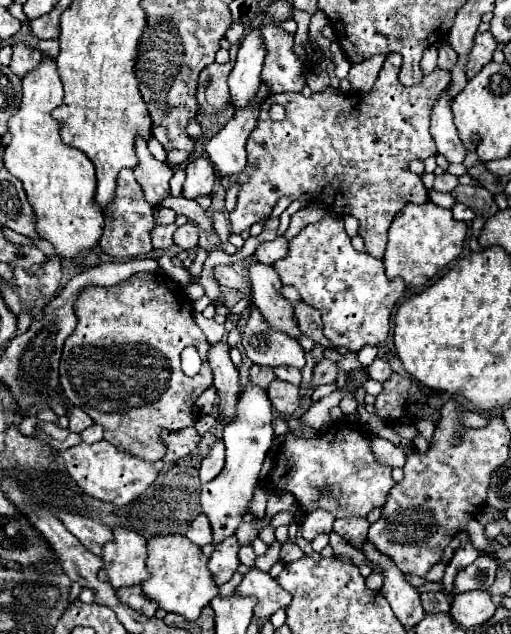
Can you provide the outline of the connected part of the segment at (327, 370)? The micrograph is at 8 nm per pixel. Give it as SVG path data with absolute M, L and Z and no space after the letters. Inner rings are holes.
M322 359L322 361L314 367L314 375L312 375L312 381L310 381L310 389L316 389L318 385L334 383L334 381L336 381L336 375L338 375L336 363L332 363L332 361L328 361L328 359Z

